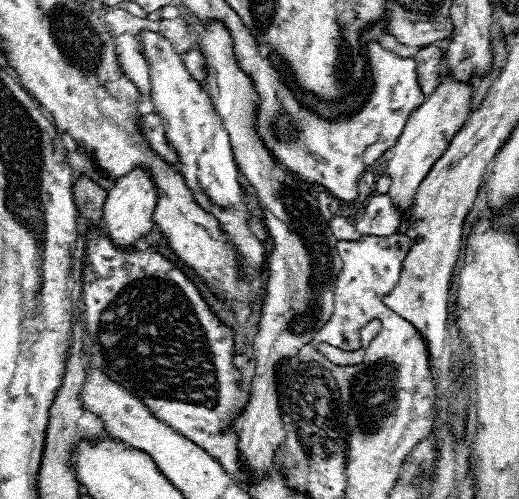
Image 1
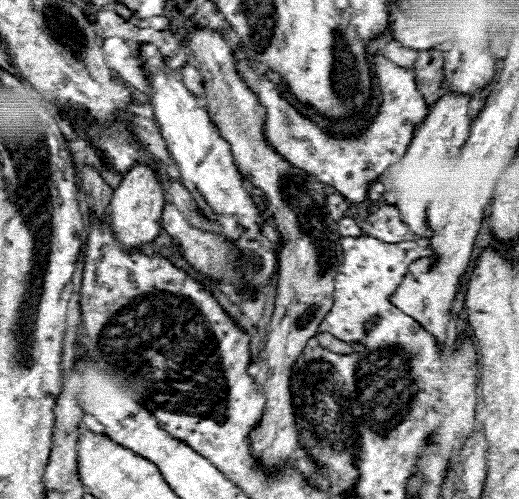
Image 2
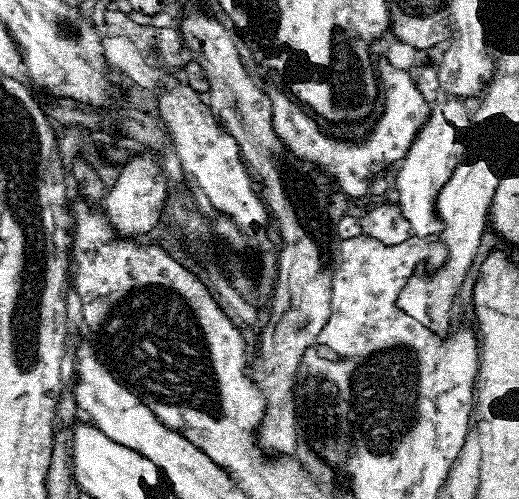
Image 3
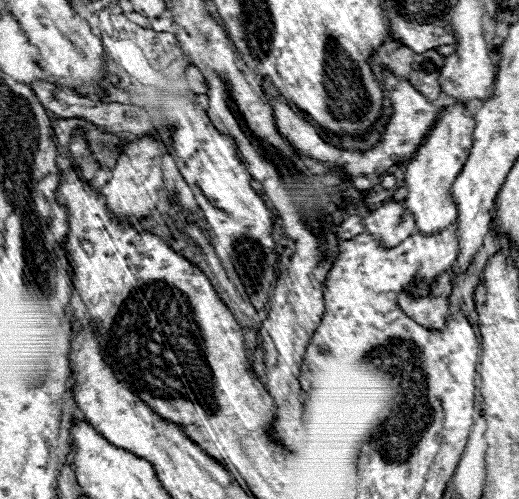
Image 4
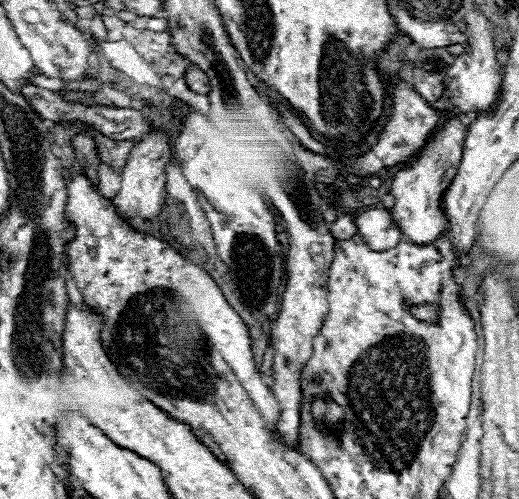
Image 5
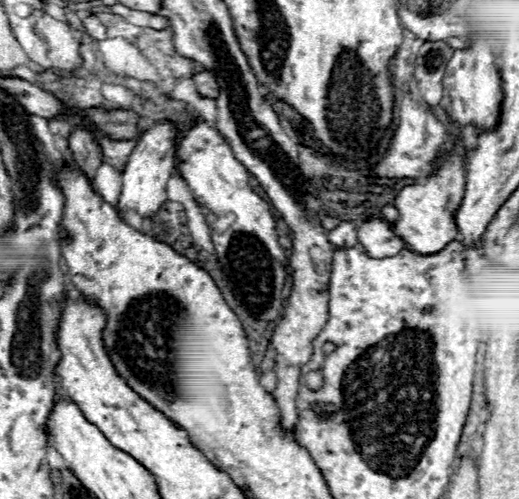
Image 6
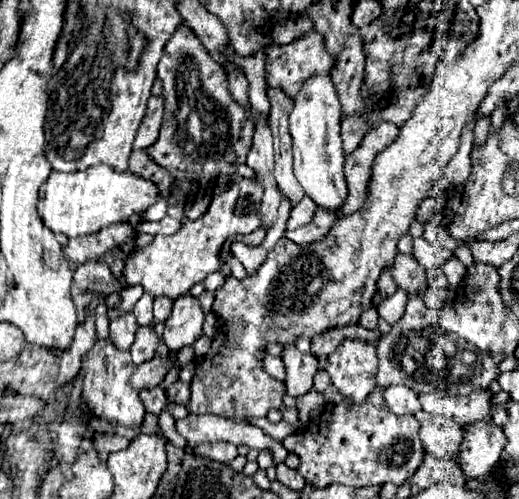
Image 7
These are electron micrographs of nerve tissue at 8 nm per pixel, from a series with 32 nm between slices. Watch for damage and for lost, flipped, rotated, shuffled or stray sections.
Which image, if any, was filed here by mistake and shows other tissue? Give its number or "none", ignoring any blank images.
7

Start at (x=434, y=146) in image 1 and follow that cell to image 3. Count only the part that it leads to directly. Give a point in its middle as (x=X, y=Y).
(x=438, y=145)

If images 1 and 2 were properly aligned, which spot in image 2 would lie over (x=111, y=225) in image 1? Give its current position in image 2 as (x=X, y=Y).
(x=116, y=229)

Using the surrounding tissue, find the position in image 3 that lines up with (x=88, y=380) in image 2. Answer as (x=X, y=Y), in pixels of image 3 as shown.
(x=86, y=375)

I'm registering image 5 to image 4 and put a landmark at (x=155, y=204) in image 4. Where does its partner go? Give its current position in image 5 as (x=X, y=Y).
(x=161, y=210)

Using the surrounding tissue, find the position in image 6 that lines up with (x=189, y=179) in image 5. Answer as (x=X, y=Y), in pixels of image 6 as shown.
(x=189, y=182)

